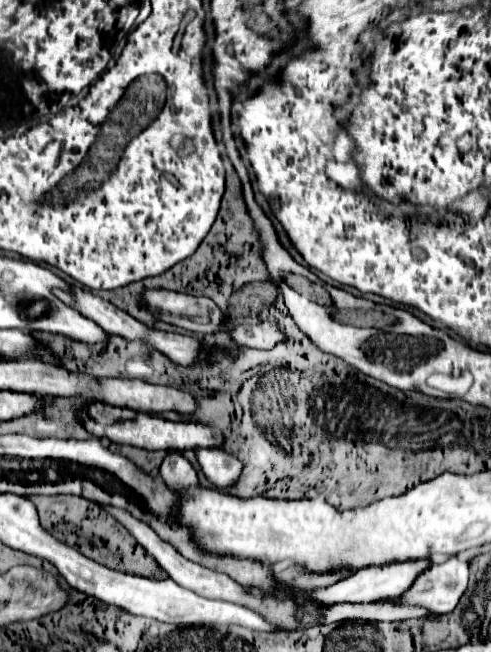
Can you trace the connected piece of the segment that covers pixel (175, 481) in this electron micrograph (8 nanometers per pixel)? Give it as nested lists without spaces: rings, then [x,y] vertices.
[[[173,450],[167,454],[167,458],[161,464],[161,478],[165,480],[165,484],[171,490],[181,490],[181,488],[191,488],[197,484],[197,472],[193,470],[193,466],[189,464],[189,460]]]

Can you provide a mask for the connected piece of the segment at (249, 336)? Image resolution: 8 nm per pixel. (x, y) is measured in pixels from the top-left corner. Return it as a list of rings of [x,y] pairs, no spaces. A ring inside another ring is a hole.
[[[261,322],[257,326],[237,326],[231,332],[231,338],[249,348],[273,348],[283,340],[283,334],[275,324]]]

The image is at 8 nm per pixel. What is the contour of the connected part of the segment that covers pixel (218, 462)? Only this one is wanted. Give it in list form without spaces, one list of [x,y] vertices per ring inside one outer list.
[[[195,448],[195,456],[201,464],[203,474],[217,488],[233,486],[243,468],[243,464],[235,456],[227,454],[223,448]]]

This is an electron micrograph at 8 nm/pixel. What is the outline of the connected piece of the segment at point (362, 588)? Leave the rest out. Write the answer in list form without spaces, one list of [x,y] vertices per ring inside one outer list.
[[[415,560],[415,562],[401,562],[401,564],[389,564],[389,566],[371,566],[371,568],[363,568],[355,574],[351,574],[345,580],[339,580],[337,584],[329,586],[329,588],[319,588],[315,592],[307,592],[305,596],[301,594],[297,598],[297,602],[301,600],[319,600],[323,604],[337,604],[337,602],[369,602],[369,600],[381,600],[381,598],[397,598],[401,596],[413,582],[415,578],[429,566],[427,560]]]

